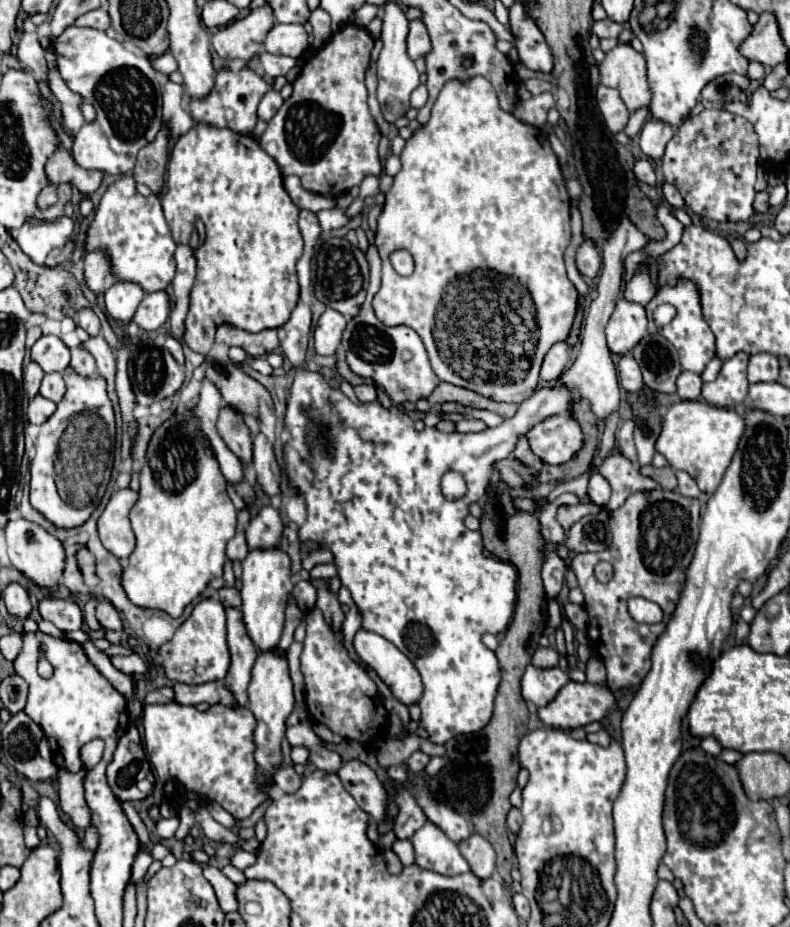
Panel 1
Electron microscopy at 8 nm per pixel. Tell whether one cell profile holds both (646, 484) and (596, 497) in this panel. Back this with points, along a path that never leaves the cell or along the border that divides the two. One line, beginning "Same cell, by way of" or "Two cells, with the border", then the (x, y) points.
Two cells, with the border (591, 473), (601, 473), (609, 481), (609, 484), (611, 484), (611, 499), (609, 500), (609, 503), (606, 505), (605, 508)

